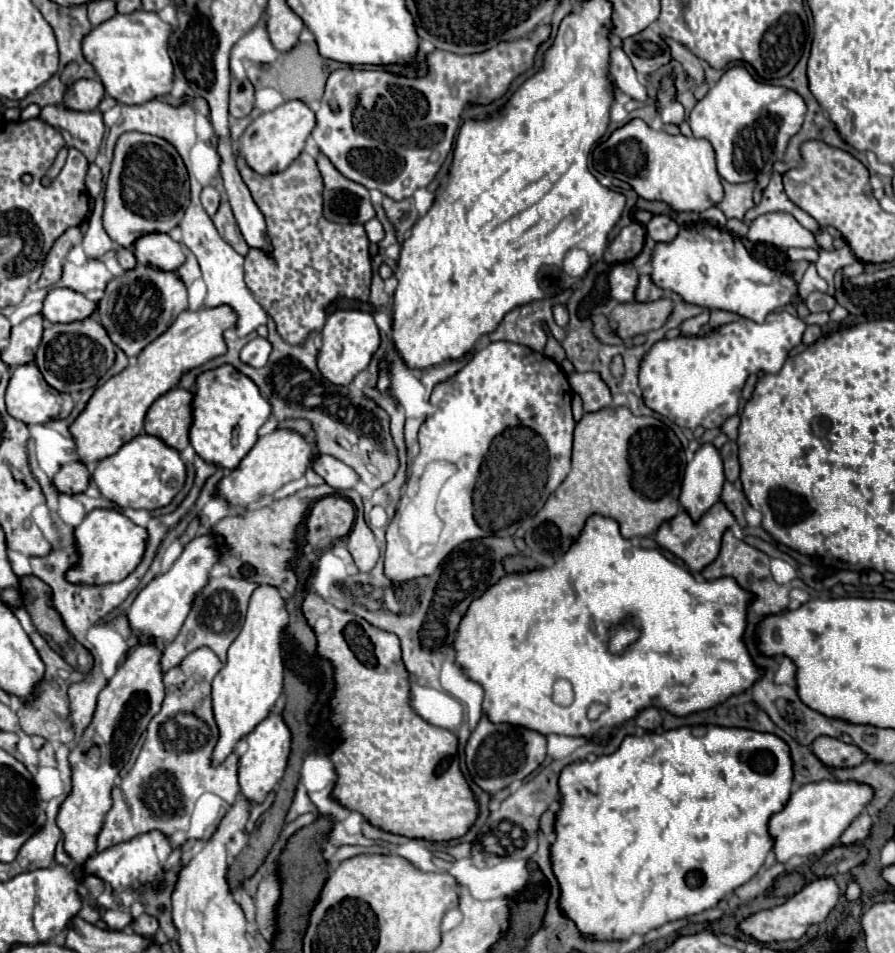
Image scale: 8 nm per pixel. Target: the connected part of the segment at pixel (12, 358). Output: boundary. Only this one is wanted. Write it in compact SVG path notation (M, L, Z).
M41 315L27 317L23 323L11 329L9 345L1 351L1 359L11 367L31 363L35 357L35 345L39 345L41 333L43 333L43 317Z

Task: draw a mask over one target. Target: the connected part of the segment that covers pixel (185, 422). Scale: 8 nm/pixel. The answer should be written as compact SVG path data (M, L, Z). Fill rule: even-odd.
M175 387L155 399L145 417L145 433L159 437L167 447L183 451L189 445L191 397L191 391Z

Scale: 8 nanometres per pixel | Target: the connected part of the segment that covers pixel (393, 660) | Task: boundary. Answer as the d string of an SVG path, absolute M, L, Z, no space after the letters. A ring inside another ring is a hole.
M307 593L301 611L315 631L317 655L331 661L335 677L335 689L329 697L329 723L337 729L341 745L329 753L337 773L331 797L345 809L365 815L373 827L395 835L425 841L449 841L465 835L477 819L477 801L459 769L457 737L447 729L429 725L409 707L409 677L403 669L399 639L393 633L371 627L367 621L347 611L339 611L315 593ZM327 617L331 621L329 627L315 629L317 621Z

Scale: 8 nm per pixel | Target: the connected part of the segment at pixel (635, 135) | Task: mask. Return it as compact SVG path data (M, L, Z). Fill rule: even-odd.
M631 119L619 129L615 129L609 139L596 145L593 152L606 153L614 151L620 142L627 139L635 139L641 149L647 153L647 161L639 177L629 177L631 171L627 171L627 182L639 197L647 201L663 201L673 209L673 215L681 211L691 211L691 213L703 213L711 205L721 203L723 199L723 185L721 177L717 173L715 165L715 151L707 139L695 139L695 137L685 137L685 135L669 135L665 131L655 131L651 129L645 121L641 119Z

